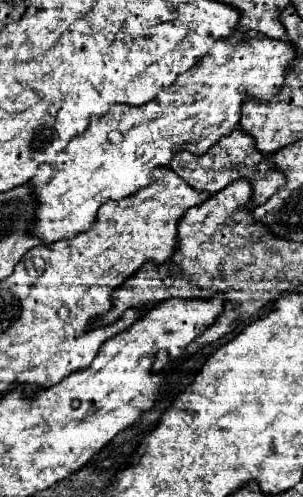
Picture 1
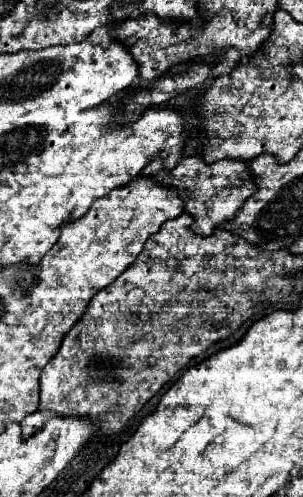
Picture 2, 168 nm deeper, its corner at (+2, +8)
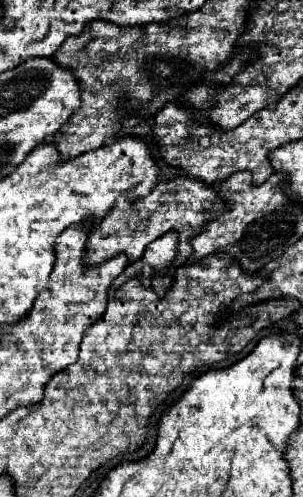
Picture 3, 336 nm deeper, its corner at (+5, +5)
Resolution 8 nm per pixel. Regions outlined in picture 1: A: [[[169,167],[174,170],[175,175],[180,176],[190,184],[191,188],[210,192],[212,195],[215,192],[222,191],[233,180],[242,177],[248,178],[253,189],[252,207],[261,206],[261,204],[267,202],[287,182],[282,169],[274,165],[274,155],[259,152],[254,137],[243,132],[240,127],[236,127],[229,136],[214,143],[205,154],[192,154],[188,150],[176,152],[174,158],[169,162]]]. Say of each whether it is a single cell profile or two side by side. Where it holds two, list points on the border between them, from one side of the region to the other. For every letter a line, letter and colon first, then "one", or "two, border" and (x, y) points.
A: one

